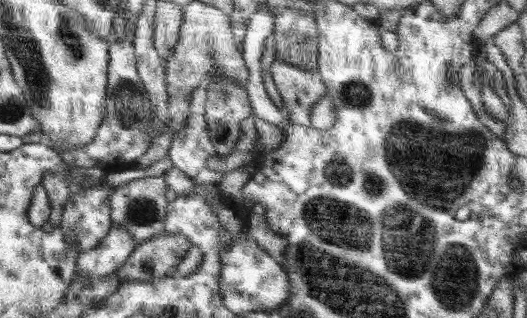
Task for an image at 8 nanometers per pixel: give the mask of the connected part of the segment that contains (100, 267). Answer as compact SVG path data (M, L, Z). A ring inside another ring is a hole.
M112 226L108 230L106 237L100 240L100 243L79 254L77 257L77 273L84 279L85 283L90 280L97 280L105 275L115 273L115 271L128 259L128 256L133 252L137 246L133 235L122 226Z

